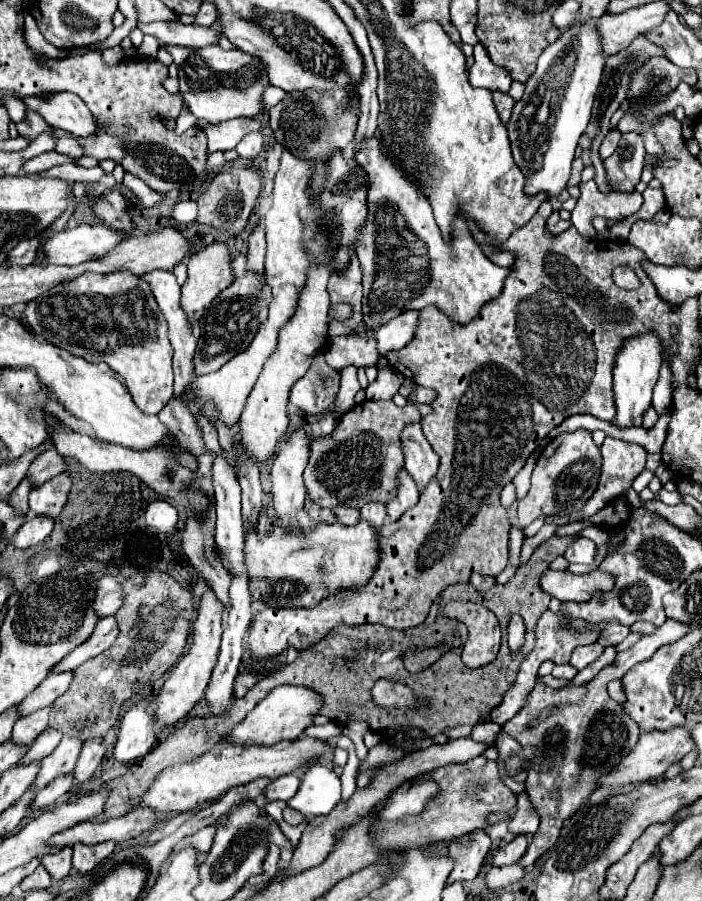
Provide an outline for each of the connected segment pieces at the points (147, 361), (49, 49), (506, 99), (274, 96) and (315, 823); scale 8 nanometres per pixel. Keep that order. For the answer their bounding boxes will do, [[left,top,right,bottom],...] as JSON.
[[26,271,174,415],[24,15,66,59],[492,93,514,123],[262,86,286,109],[280,737,486,877]]

